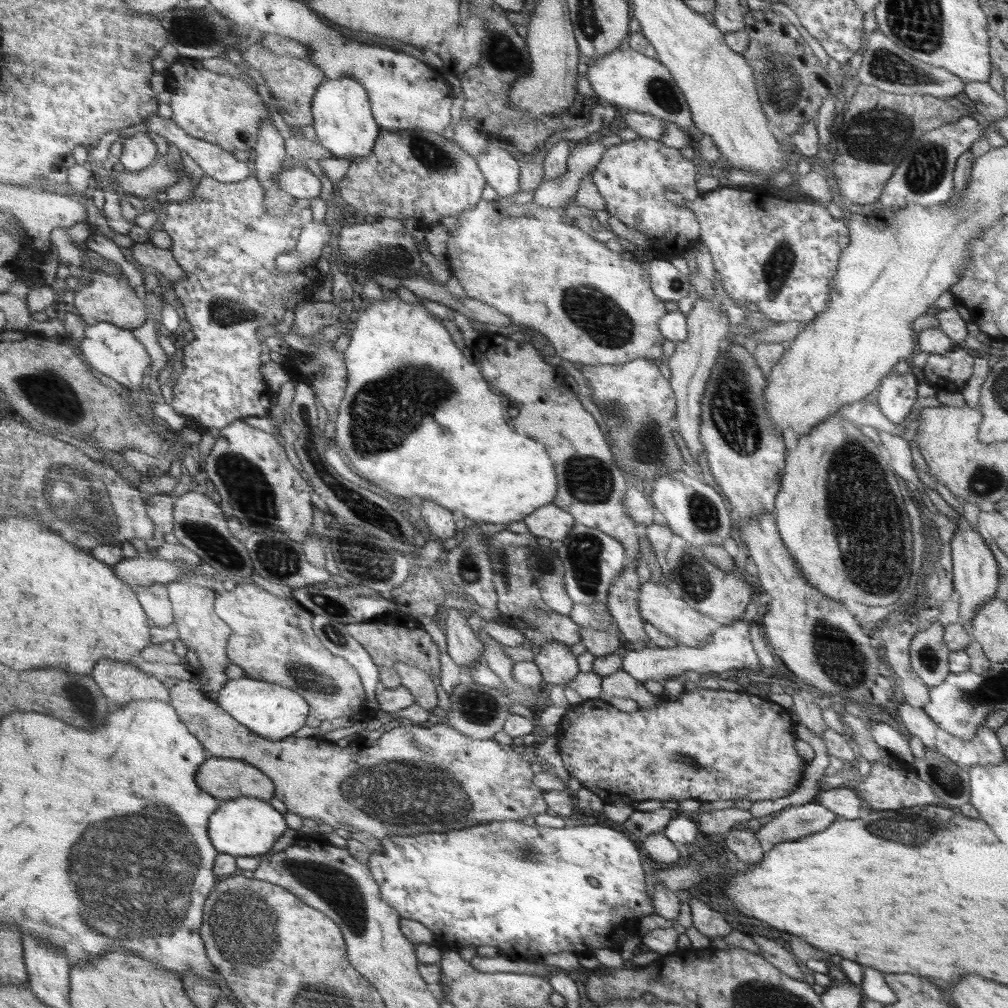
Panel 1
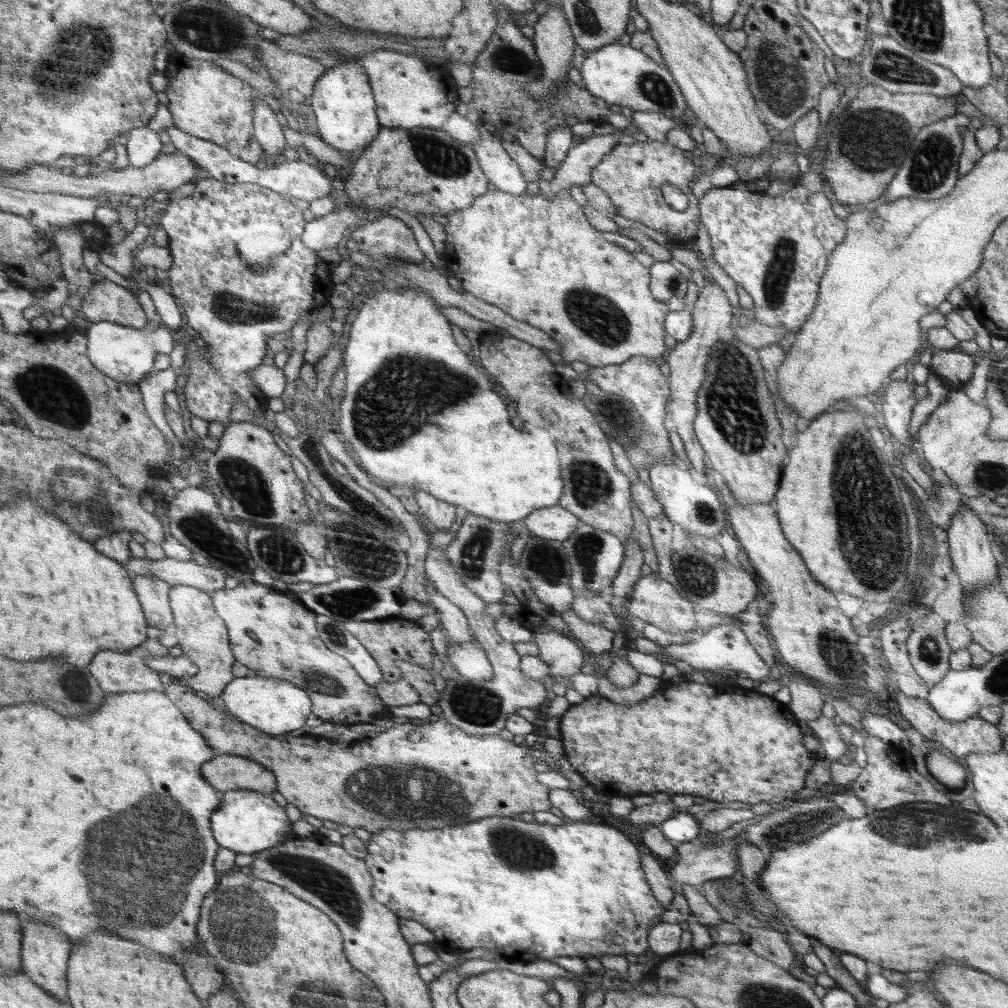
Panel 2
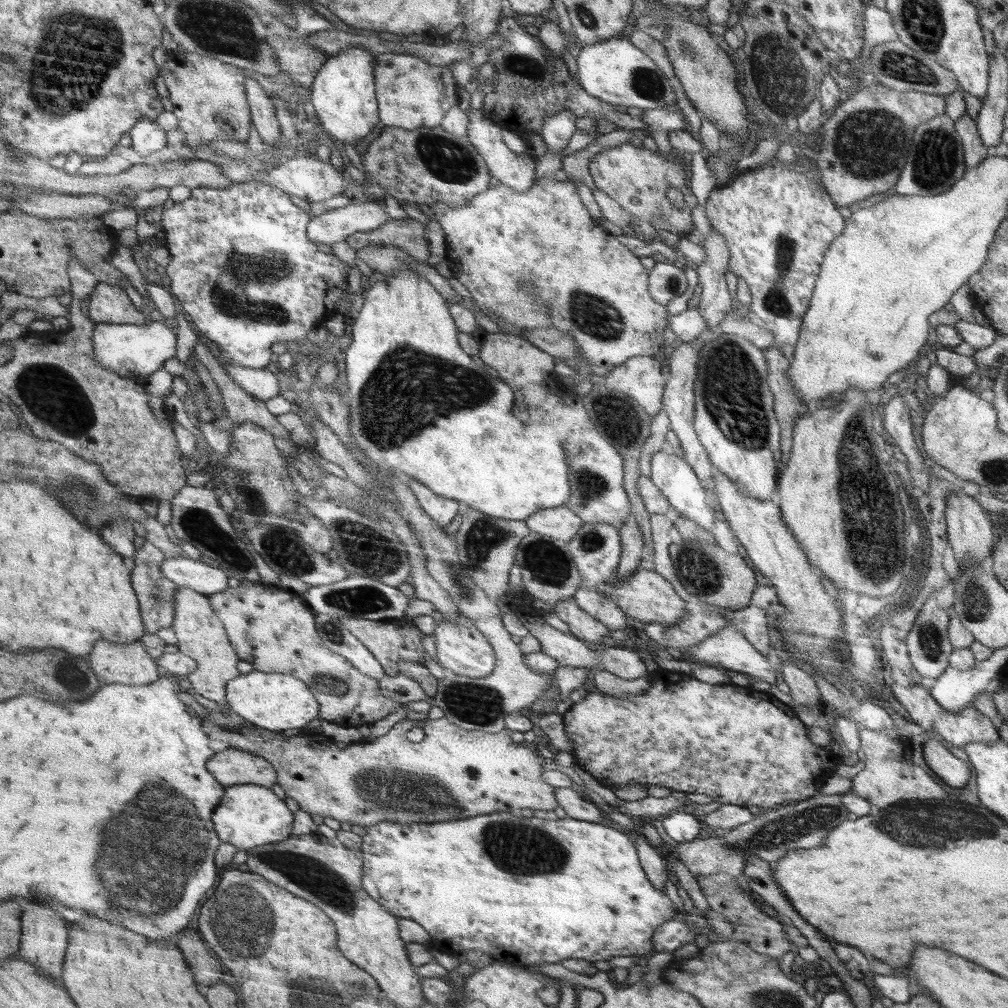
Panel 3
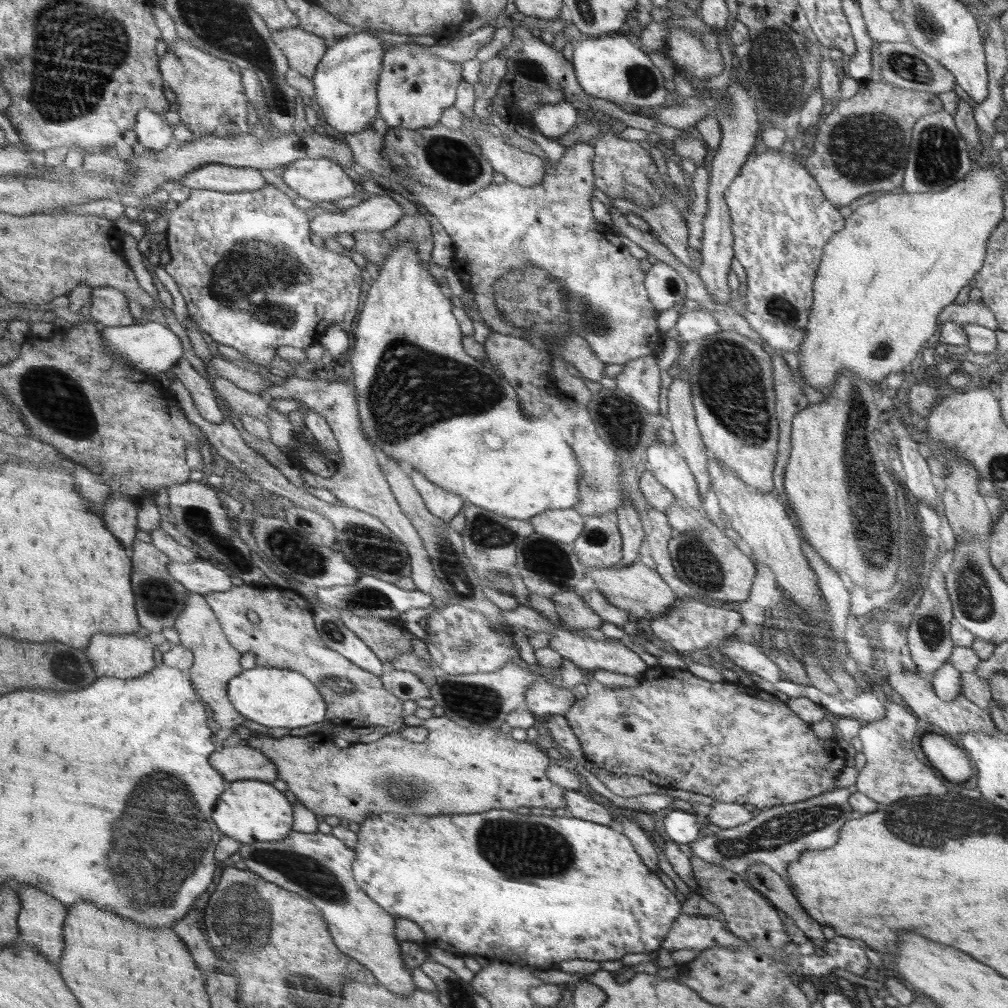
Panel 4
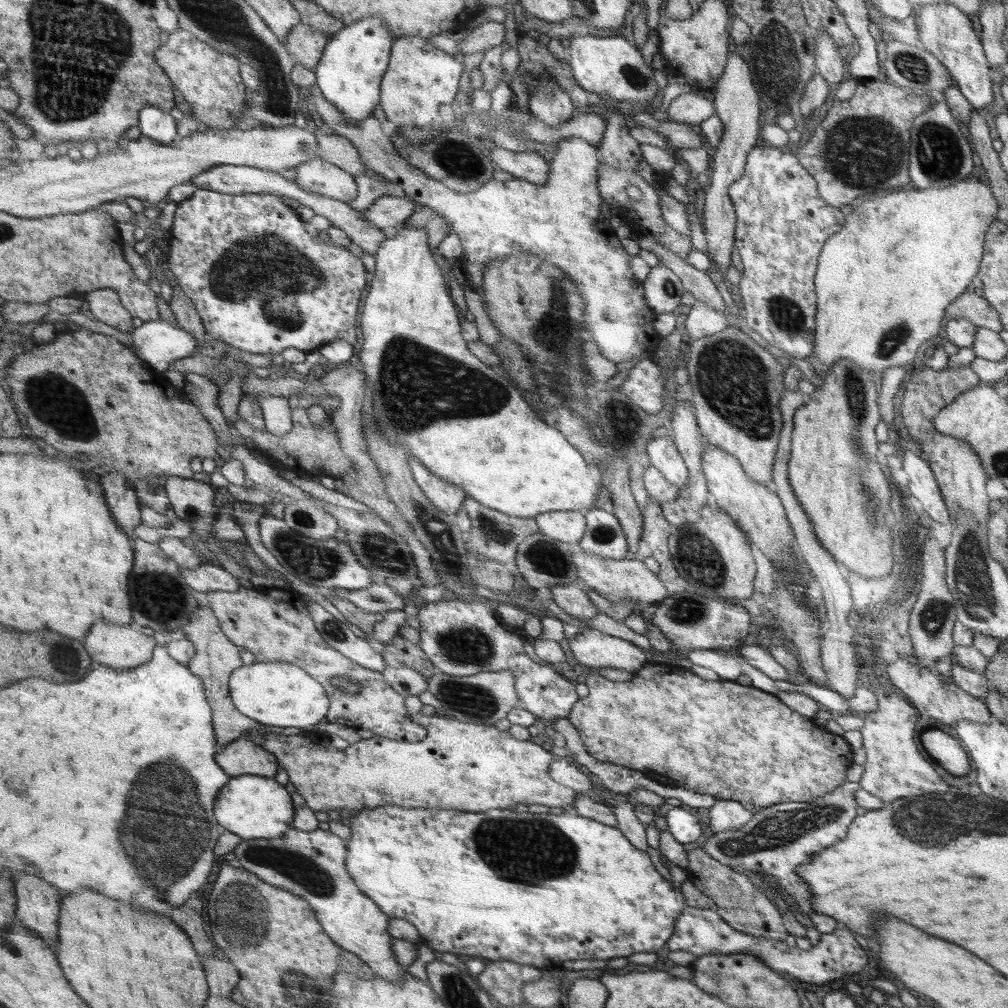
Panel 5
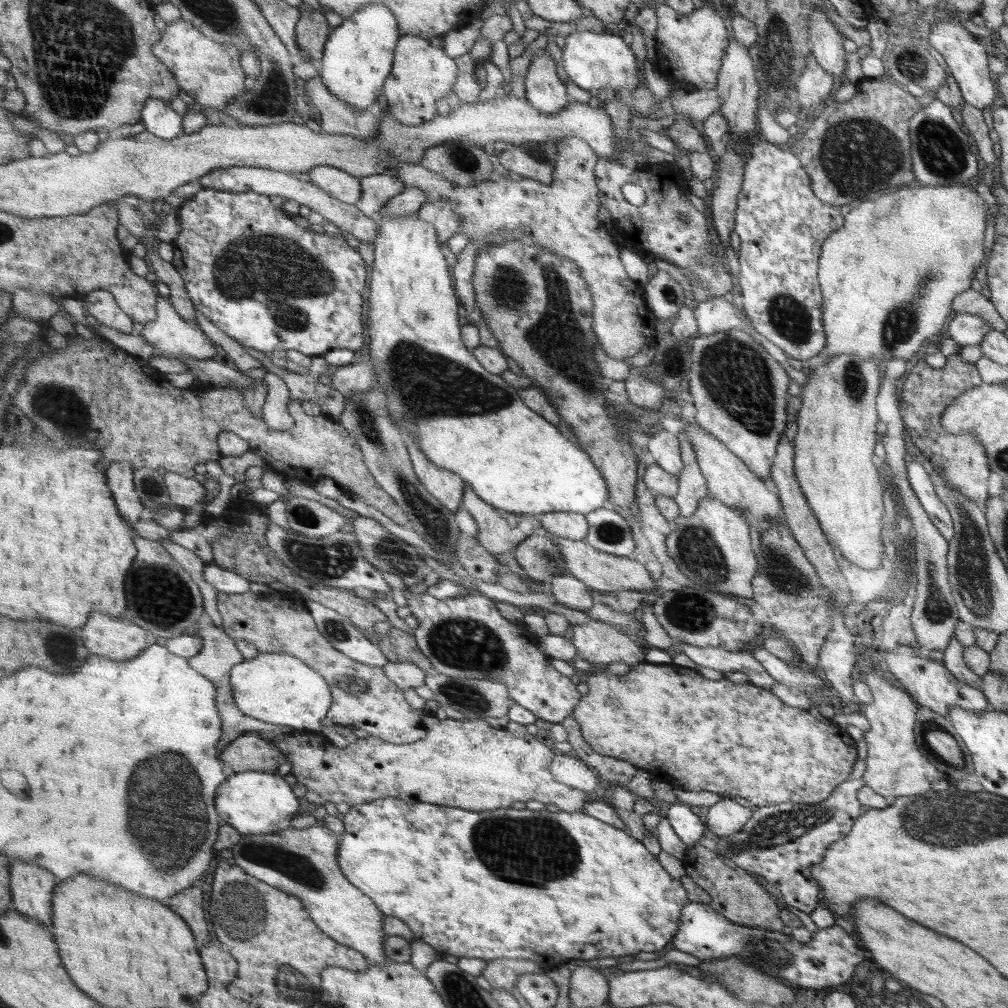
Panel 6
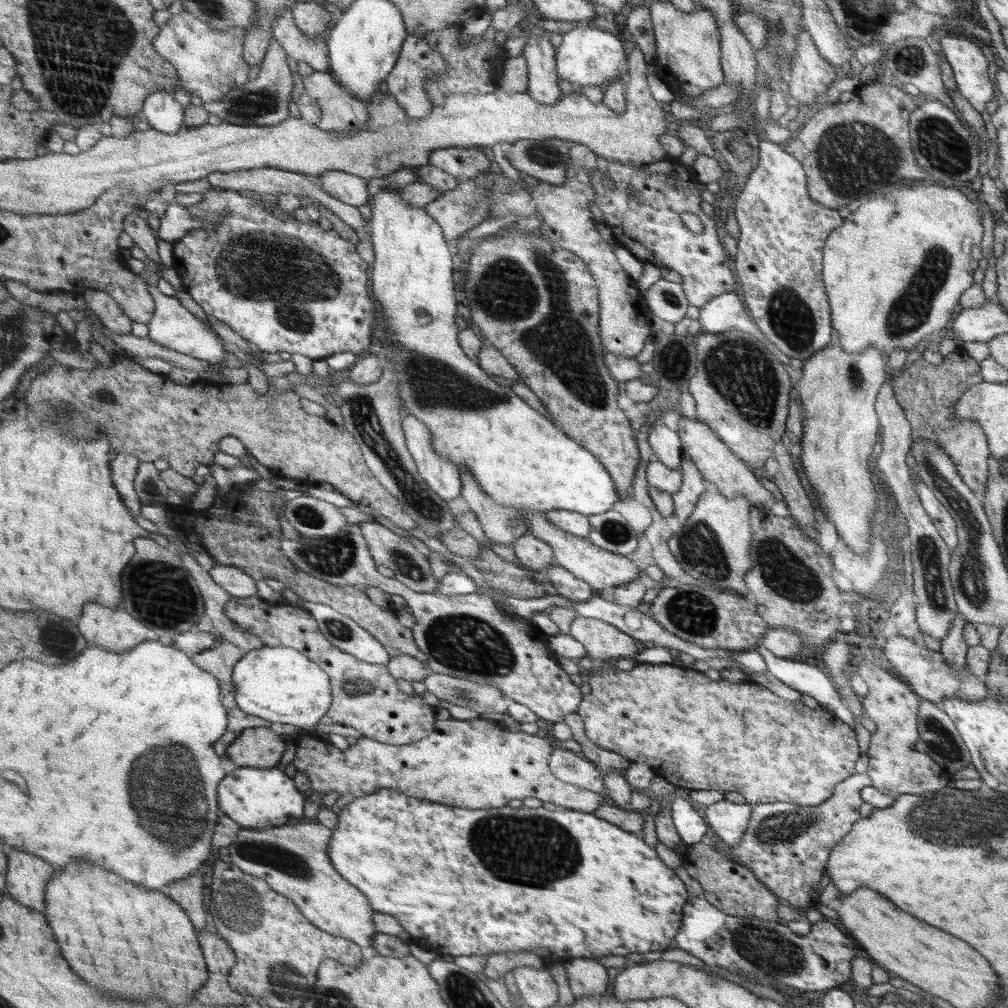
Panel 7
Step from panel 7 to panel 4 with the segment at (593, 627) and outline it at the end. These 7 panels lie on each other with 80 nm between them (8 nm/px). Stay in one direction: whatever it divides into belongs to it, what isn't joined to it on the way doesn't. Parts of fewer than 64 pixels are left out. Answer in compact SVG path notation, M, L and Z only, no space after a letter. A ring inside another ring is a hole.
M567 628L558 629L556 634L550 638L548 647L558 652L558 655L564 658L568 658L570 662L573 662L576 667L580 669L601 669L608 670L609 672L618 672L620 674L626 674L628 676L642 677L649 666L636 652L626 648L624 644L616 642L614 639L609 638L609 641L594 640L594 638L588 638L583 633L576 633L568 630Z

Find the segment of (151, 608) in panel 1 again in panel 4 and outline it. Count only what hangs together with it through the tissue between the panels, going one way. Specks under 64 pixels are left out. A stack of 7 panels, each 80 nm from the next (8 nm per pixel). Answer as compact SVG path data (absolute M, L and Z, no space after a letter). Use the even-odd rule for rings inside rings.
M137 540L133 562L133 589L143 630L146 633L162 633L164 628L174 628L180 615L186 610L187 598L192 594L189 588L175 579L175 561L154 543Z

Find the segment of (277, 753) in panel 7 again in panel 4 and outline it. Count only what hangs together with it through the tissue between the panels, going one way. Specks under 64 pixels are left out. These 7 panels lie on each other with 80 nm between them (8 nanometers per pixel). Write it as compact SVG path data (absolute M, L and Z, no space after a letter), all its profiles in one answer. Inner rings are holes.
M244 742L219 748L211 757L211 762L229 784L248 779L274 782L279 776L278 768L267 755Z

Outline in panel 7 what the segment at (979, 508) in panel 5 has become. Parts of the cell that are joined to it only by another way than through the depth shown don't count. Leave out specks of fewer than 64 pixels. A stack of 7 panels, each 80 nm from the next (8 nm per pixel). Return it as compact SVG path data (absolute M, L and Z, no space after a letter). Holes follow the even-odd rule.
M957 346L952 353L943 356L940 365L928 363L925 359L918 359L906 370L900 371L890 381L898 404L902 407L908 422L910 422L912 441L928 439L939 446L955 463L960 478L972 492L982 492L988 480L988 452L987 436L982 426L973 420L962 420L958 423L955 406L959 398L971 386L979 385L983 381L980 372L980 362L966 354L963 347Z

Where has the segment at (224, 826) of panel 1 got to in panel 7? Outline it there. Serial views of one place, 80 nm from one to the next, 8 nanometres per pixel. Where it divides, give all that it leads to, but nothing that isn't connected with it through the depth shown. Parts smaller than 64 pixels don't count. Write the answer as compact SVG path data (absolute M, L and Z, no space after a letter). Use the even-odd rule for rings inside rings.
M242 767L224 778L224 786L220 786L219 810L235 820L241 828L270 828L284 826L291 822L284 816L302 818L304 796L296 790L293 780L290 780L279 768Z

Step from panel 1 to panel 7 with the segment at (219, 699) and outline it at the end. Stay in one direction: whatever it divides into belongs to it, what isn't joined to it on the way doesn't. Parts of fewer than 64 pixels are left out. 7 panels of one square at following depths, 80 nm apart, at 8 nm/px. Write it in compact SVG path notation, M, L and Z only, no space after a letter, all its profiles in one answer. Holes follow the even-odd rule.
M261 647L246 653L235 666L234 685L235 702L238 704L240 711L265 718L271 723L293 724L297 729L305 729L310 732L316 730L318 720L324 714L327 714L334 701L331 679L327 672L312 662L308 656L288 647L278 647L276 649Z

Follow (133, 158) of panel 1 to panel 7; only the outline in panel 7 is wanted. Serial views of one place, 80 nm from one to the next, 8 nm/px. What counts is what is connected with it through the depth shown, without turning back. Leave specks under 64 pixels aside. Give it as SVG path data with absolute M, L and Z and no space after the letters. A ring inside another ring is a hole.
M156 92L145 102L143 118L148 120L154 129L178 134L185 127L187 109L177 100L174 94Z

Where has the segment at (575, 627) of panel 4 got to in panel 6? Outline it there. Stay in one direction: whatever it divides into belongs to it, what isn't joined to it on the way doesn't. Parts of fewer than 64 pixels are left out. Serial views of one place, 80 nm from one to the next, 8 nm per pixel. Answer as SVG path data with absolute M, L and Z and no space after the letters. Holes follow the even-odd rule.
M561 572L558 576L552 577L547 585L551 587L558 604L581 612L585 612L593 605L594 600L590 596L589 586L570 572Z

